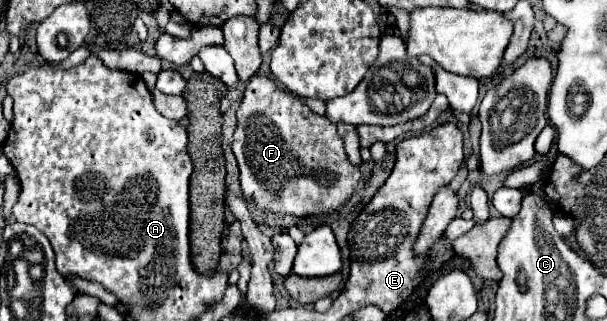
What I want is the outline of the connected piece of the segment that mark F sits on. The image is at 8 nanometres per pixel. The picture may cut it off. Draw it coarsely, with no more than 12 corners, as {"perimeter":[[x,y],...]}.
{"perimeter":[[248,80],[232,150],[244,198],[318,216],[362,178],[344,140]]}

